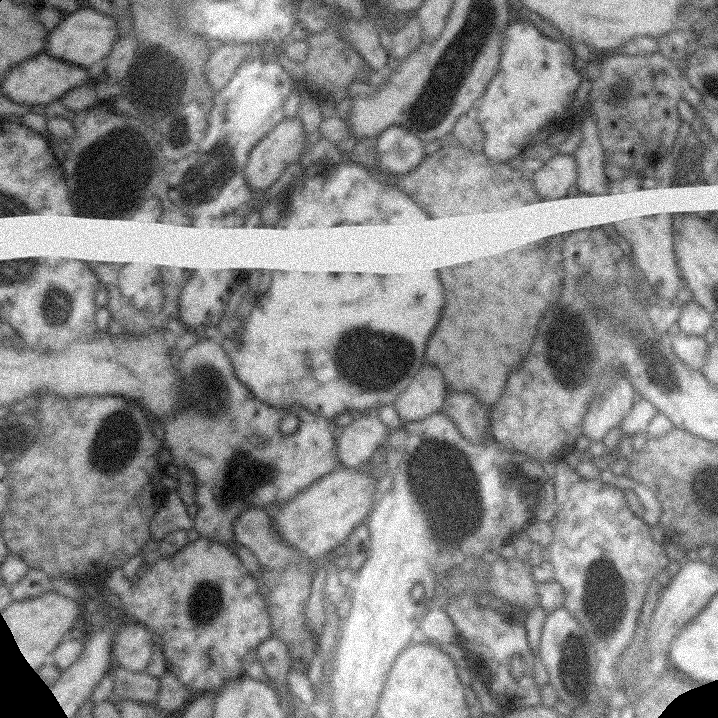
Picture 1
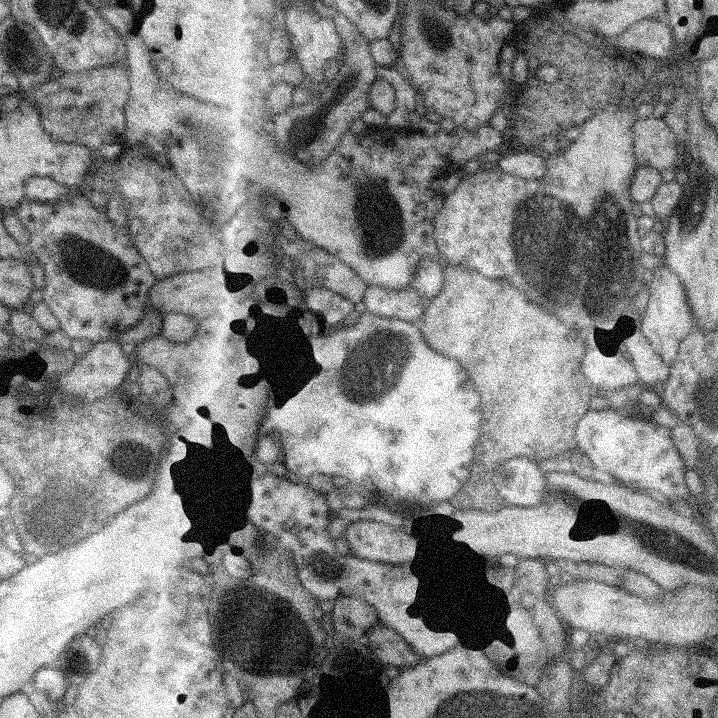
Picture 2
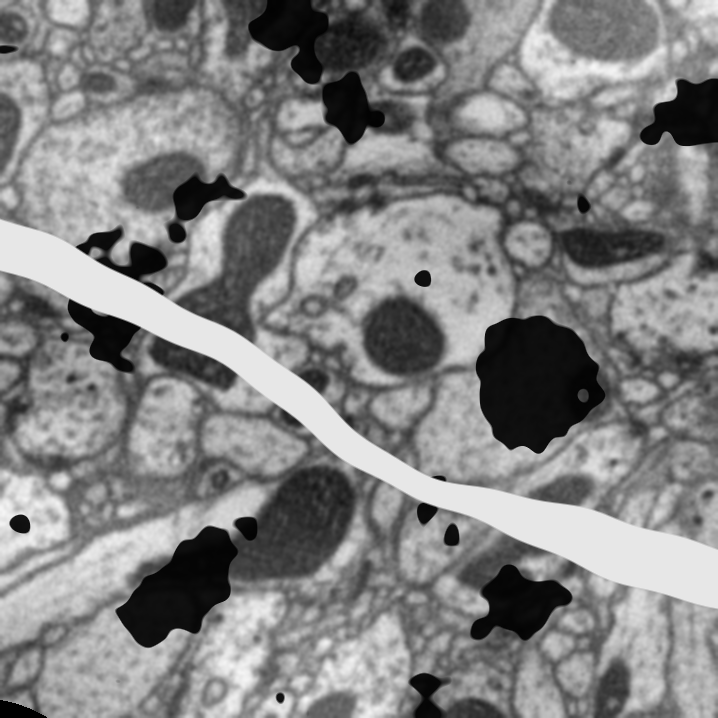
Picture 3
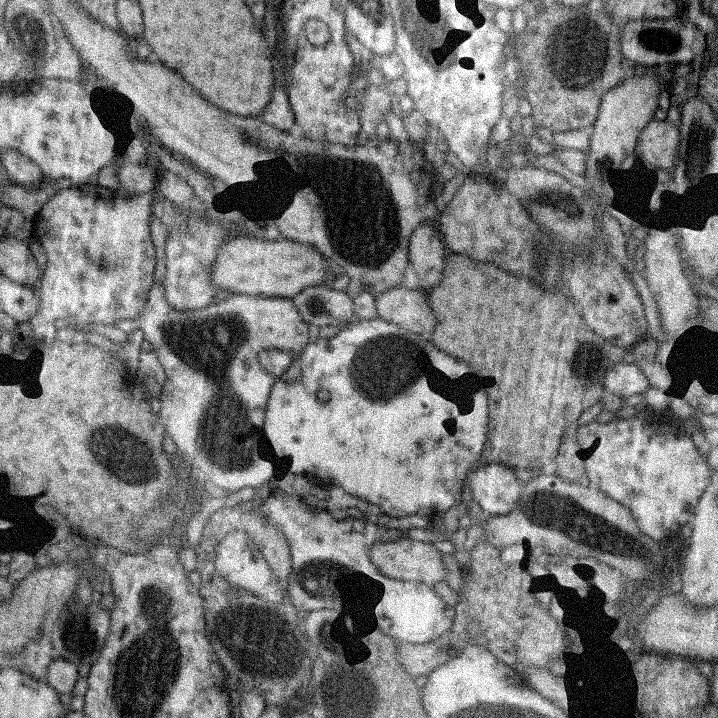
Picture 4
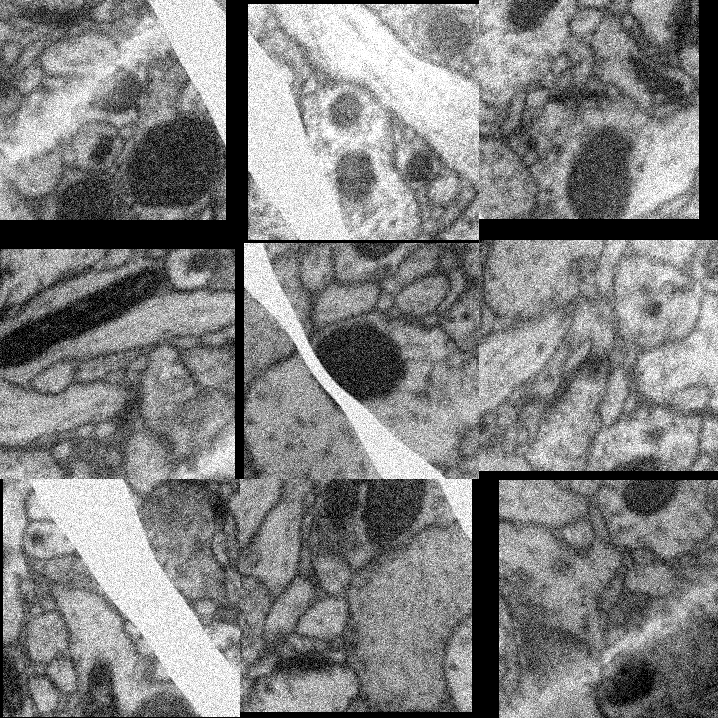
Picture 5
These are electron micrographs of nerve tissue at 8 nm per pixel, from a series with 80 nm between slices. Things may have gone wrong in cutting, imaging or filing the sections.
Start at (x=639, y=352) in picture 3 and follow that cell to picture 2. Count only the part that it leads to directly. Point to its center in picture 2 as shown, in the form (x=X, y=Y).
(x=640, y=454)

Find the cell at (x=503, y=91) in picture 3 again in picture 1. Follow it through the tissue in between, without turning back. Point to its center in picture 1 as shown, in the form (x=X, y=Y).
(x=221, y=63)

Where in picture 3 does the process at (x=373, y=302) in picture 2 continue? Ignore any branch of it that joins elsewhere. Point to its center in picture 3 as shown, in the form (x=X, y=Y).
(x=398, y=409)

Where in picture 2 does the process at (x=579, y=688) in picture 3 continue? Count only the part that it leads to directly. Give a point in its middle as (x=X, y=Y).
(x=654, y=146)

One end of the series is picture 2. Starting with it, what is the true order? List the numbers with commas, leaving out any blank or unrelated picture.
2, 5, 1, 4, 3

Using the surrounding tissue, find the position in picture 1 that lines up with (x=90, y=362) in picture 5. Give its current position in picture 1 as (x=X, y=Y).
(x=423, y=33)

